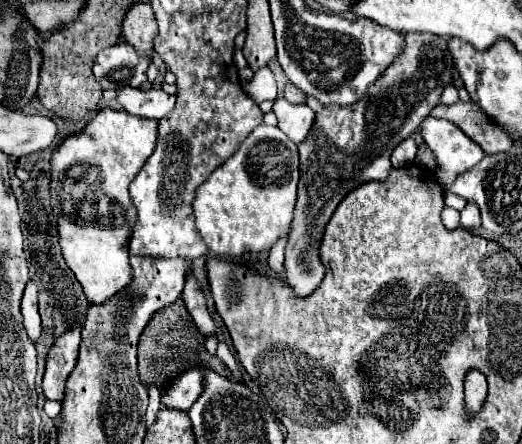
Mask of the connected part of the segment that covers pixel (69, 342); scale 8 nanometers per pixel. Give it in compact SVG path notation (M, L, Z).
M82 323L63 333L55 345L49 349L47 357L47 369L43 377L43 393L47 399L63 401L65 397L65 381L71 373L71 369L77 363L81 343Z

